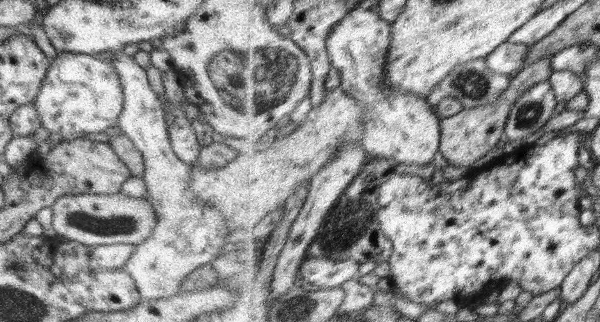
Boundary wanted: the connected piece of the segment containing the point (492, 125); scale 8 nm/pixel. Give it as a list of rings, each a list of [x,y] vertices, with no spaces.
[[[554,55],[539,60],[539,62],[526,67],[517,78],[513,78],[511,87],[503,93],[503,97],[491,105],[483,105],[477,109],[465,109],[458,115],[449,119],[442,120],[443,141],[441,153],[456,166],[469,168],[475,161],[483,159],[485,155],[493,152],[499,144],[502,143],[503,137],[506,136],[507,122],[510,121],[511,112],[519,98],[531,90],[533,85],[550,80],[554,75],[553,70]]]

